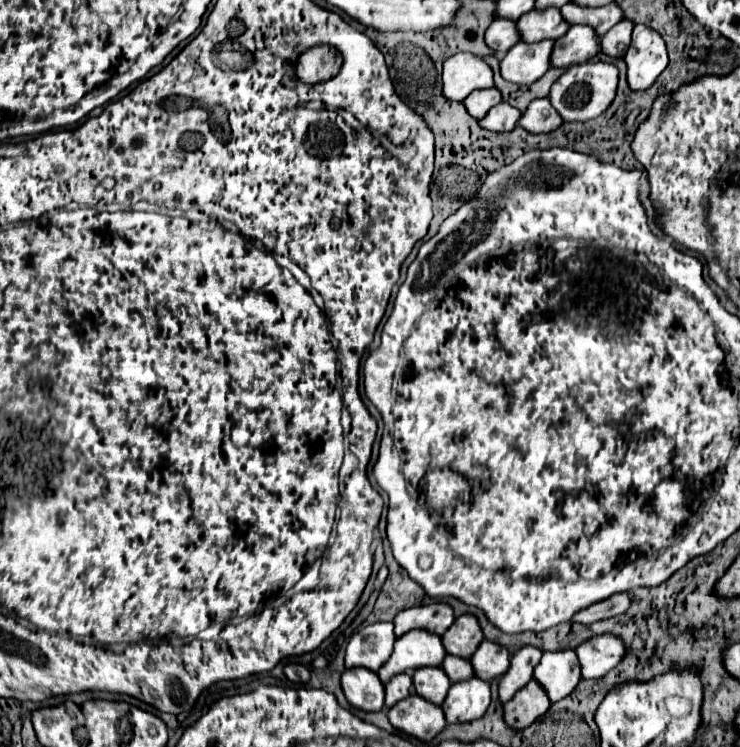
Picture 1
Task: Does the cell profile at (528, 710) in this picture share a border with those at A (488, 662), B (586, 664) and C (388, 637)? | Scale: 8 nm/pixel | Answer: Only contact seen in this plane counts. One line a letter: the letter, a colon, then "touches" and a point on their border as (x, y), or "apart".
A: apart
B: apart
C: apart

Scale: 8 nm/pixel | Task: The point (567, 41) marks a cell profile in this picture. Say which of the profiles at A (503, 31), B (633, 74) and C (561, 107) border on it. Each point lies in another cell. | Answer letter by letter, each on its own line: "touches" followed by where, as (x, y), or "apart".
A: apart
B: apart
C: touches (577, 64)

